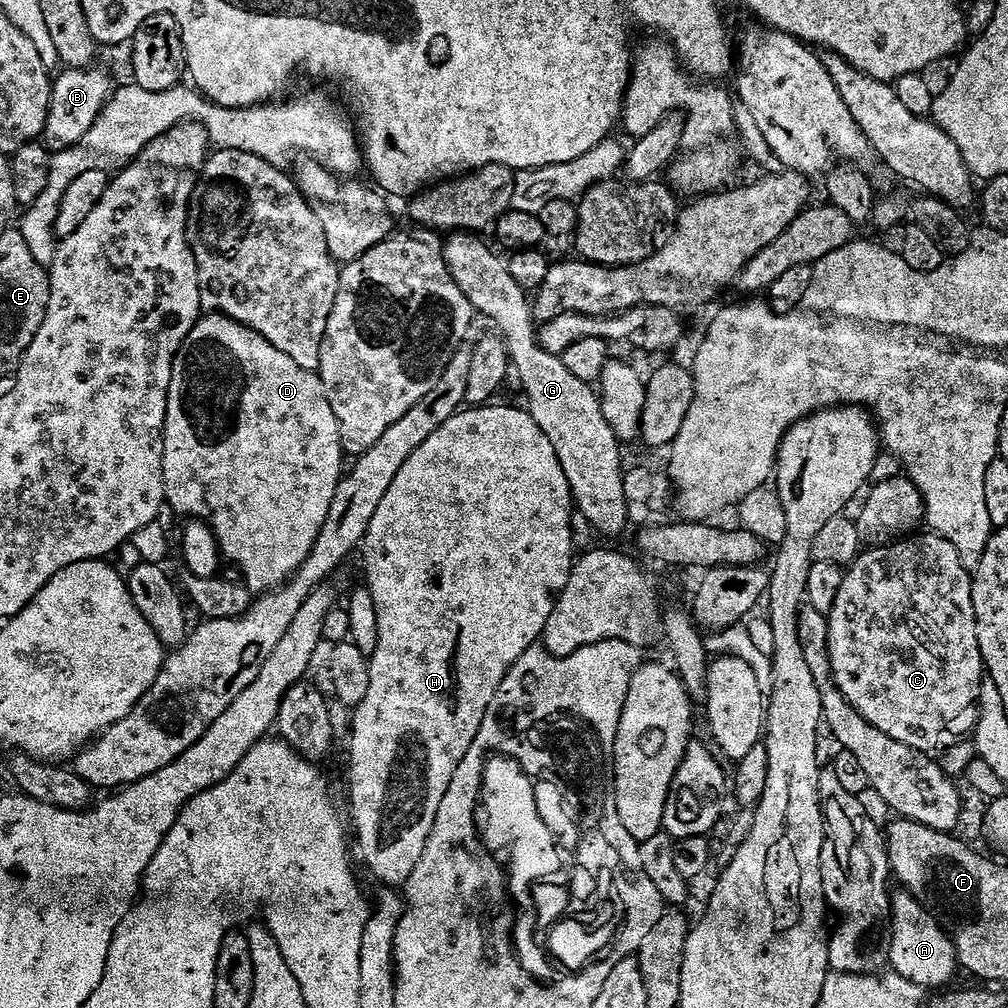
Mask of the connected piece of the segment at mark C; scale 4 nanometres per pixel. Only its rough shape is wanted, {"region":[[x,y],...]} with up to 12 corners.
{"region":[[944,536],[861,551],[832,680],[931,753],[986,683],[972,576]]}

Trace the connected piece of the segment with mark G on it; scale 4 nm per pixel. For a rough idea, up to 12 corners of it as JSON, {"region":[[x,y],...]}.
{"region":[[476,234],[444,265],[500,327],[526,411],[575,509],[601,537],[630,524],[621,443],[597,389],[542,350],[529,293]]}

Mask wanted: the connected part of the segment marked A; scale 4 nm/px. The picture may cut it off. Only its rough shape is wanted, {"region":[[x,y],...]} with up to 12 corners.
{"region":[[907,890],[892,898],[891,971],[925,990],[958,973],[941,921]]}

